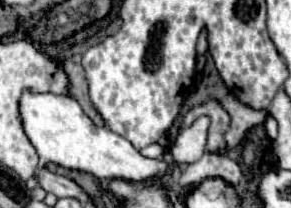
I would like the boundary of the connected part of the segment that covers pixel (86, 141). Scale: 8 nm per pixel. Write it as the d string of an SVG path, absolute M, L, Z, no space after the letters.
M24 90L18 100L18 114L30 144L40 156L42 166L54 162L64 168L88 172L96 178L122 178L130 182L150 180L160 182L166 190L170 188L170 168L162 158L146 158L136 148L132 148L126 138L110 132L108 128L94 126L94 122L84 114L80 104L66 94Z

